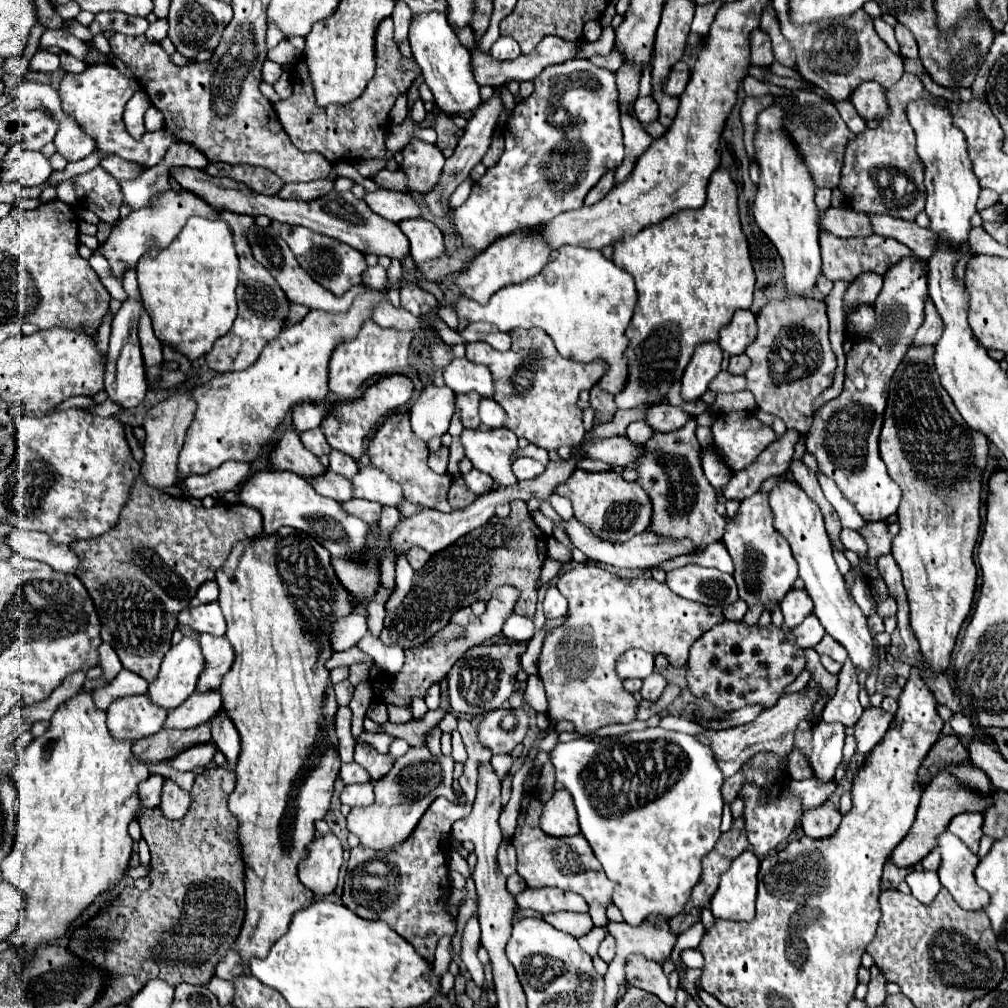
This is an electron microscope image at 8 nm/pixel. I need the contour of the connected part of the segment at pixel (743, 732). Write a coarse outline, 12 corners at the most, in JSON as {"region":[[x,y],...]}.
{"region":[[812,690],[782,696],[754,722],[708,730],[726,778],[758,752],[788,756]]}

